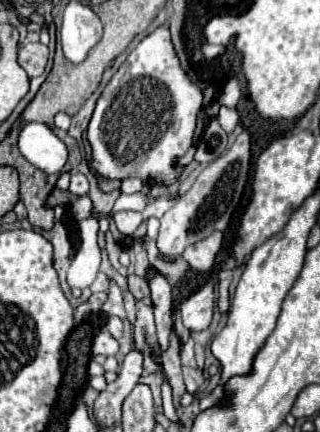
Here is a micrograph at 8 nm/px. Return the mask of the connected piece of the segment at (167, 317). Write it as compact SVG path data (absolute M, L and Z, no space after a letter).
M151 265L147 267L145 281L151 289L151 303L153 303L153 315L157 323L157 339L161 345L161 351L167 351L170 336L173 332L172 321L172 286L167 283L165 275L155 271Z

